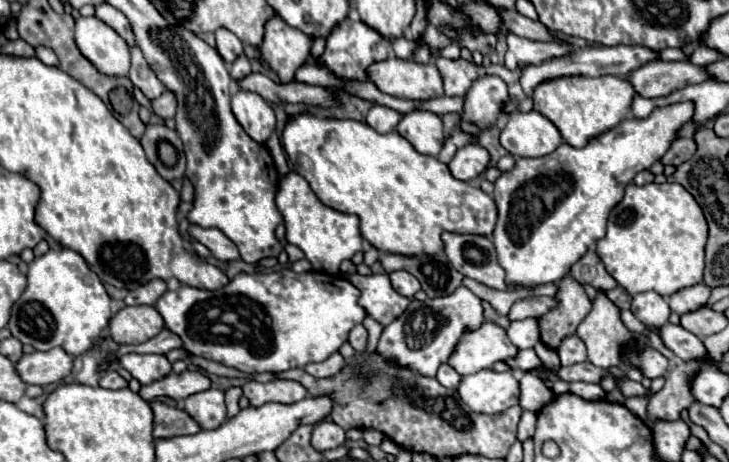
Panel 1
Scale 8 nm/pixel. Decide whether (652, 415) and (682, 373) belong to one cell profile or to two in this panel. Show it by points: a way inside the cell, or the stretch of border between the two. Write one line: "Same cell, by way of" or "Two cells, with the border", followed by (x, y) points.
Same cell, by way of (663, 395)

